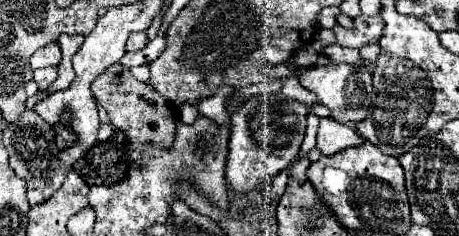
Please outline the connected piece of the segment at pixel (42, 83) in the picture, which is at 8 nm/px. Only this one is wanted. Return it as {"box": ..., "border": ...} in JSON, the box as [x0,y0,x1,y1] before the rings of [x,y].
{"box":[35,66,57,90],"border":[[[55,66],[35,70],[35,82],[39,84],[39,90],[47,90],[47,86],[49,86],[55,78],[57,78],[57,68],[55,68]]]}

